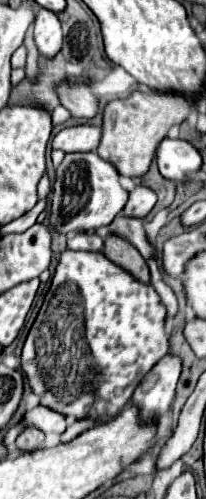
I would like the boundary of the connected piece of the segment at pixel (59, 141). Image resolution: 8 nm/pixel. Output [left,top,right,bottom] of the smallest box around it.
[51,124,101,152]

